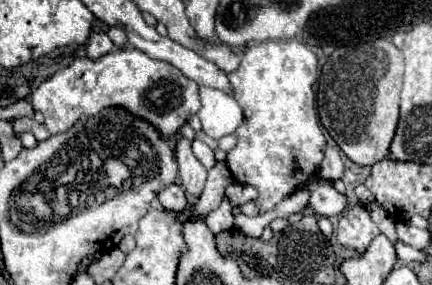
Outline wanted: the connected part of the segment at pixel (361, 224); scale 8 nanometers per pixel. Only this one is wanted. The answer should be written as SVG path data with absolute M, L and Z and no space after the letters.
M350 207L342 215L338 223L338 241L344 247L352 247L356 251L364 251L368 243L378 235L378 227L372 223L368 211L364 207Z

